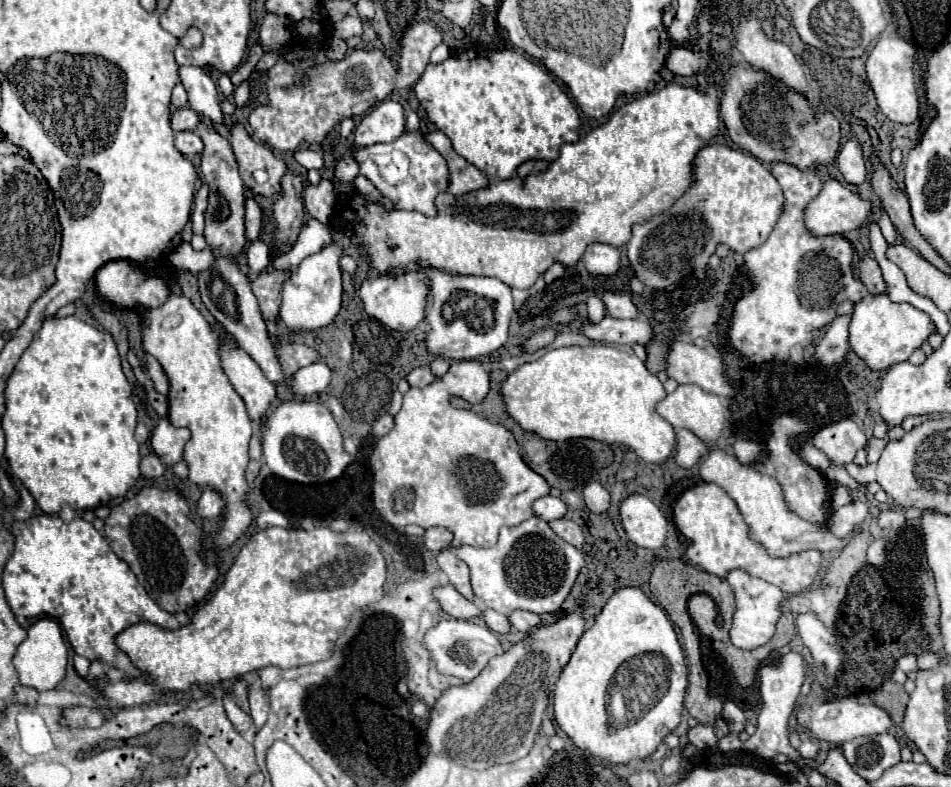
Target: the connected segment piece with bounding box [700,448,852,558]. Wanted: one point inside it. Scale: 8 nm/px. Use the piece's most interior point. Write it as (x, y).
(759, 497)

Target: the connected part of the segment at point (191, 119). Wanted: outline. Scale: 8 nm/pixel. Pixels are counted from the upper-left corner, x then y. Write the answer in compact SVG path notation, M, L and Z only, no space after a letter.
M184 106L172 112L172 130L174 132L182 132L182 130L196 130L196 126L200 124L200 114L194 112L192 108Z

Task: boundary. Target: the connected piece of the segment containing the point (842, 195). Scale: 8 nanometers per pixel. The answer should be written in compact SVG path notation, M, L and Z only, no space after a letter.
M828 180L822 192L808 202L804 224L814 236L846 234L868 222L870 202L862 200L838 180Z

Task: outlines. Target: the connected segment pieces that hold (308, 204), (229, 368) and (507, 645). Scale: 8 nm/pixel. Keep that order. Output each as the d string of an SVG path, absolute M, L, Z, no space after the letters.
M320 180L316 186L304 188L304 208L312 218L322 224L330 224L336 214L336 196L330 180Z
M230 340L222 344L220 356L222 366L234 390L242 396L252 422L262 424L264 416L270 412L274 400L278 398L276 388L266 380L260 366L242 348L234 348Z
M512 628L512 632L508 632L508 634L498 634L498 632L494 632L494 634L496 634L496 638L498 638L498 650L500 650L500 646L502 646L502 652L500 652L500 654L504 654L504 652L508 652L508 650L510 650L510 648L512 648L514 644L518 644L518 642L522 642L522 640L526 640L526 638L530 636L530 632L528 632L527 636L524 639L515 640L515 636L516 636L515 633L522 633L522 632L520 632L520 630L514 630L514 628Z

